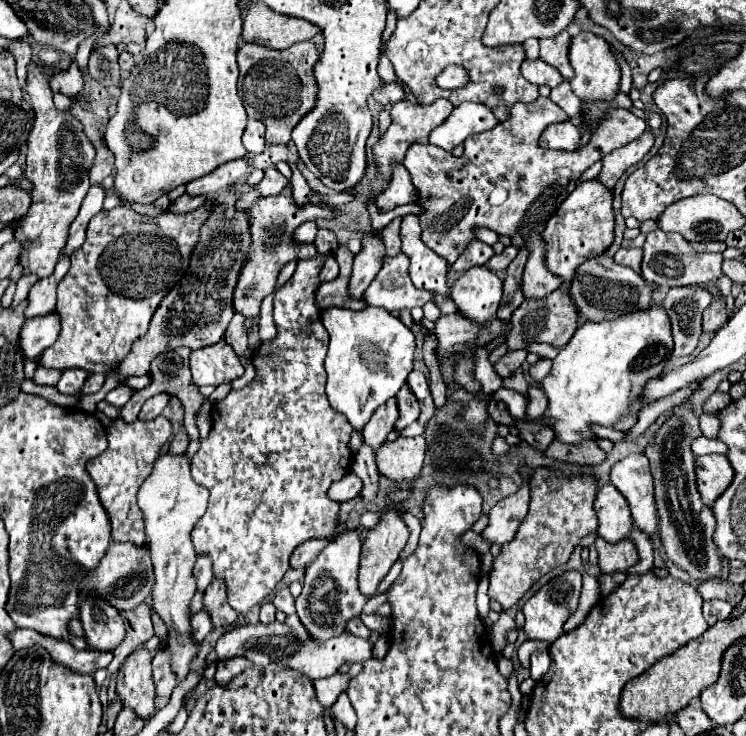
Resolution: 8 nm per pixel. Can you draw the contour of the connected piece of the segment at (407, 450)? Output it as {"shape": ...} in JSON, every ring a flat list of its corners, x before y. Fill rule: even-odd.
{"shape":[[398,437,396,441,386,441,380,451,376,451,376,463,380,475,388,477,398,489,388,495,390,501,402,501,410,495,408,485,418,477,424,455,426,439,420,437]]}

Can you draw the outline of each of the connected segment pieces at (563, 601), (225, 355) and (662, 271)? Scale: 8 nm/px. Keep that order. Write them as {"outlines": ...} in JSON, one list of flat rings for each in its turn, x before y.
{"outlines":[[[568,571,562,573,560,577,556,577,554,581,546,583,536,595,532,595,524,607,522,613,526,617,526,625,524,625,524,633,528,639,538,639,538,641,546,641,546,643,554,643,554,639,558,639,564,633,564,623,566,619,576,611,578,607,578,599,580,599,580,589,582,589,582,573,578,571]],[[224,339,212,347,192,351,190,369,198,387,230,383,244,373,244,365]],[[660,229,646,235,642,277,648,283,660,287,684,287,692,283,708,283,722,277,722,253,690,253,690,243,676,233,664,233]]]}

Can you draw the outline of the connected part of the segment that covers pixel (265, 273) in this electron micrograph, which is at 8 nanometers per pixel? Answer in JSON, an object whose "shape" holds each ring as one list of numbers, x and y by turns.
{"shape":[[286,187,280,195,276,197,262,197,252,209,250,209,250,233,252,233,252,251,250,251,250,259,246,261,246,265,240,271,240,279,234,291,234,309,238,313,244,313,246,317,256,317,262,299,274,291,276,285,276,277,280,273,280,269,292,261,292,259,312,259,316,257,316,247,314,245,294,245,292,237,298,225,302,225,304,221,316,221,318,217,326,217,332,219,336,213,332,213,330,209,324,207,316,207,316,205,304,205,298,207,292,199,292,187]]}

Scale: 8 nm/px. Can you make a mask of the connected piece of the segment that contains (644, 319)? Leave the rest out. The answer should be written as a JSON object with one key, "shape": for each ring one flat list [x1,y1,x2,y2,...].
{"shape":[[652,305,650,309,644,311,624,313,610,321,582,323,568,341,568,345,554,359,550,375,540,383,544,393,548,395,548,411,544,415,554,419,550,427,554,429,556,437,564,443,578,443,588,437,596,439,596,435,590,431,592,423,612,427,618,421,618,417,628,409,628,405,634,399,638,399,646,381,662,373,666,359,670,359,672,355,672,347,674,347,672,325,662,305]]}

